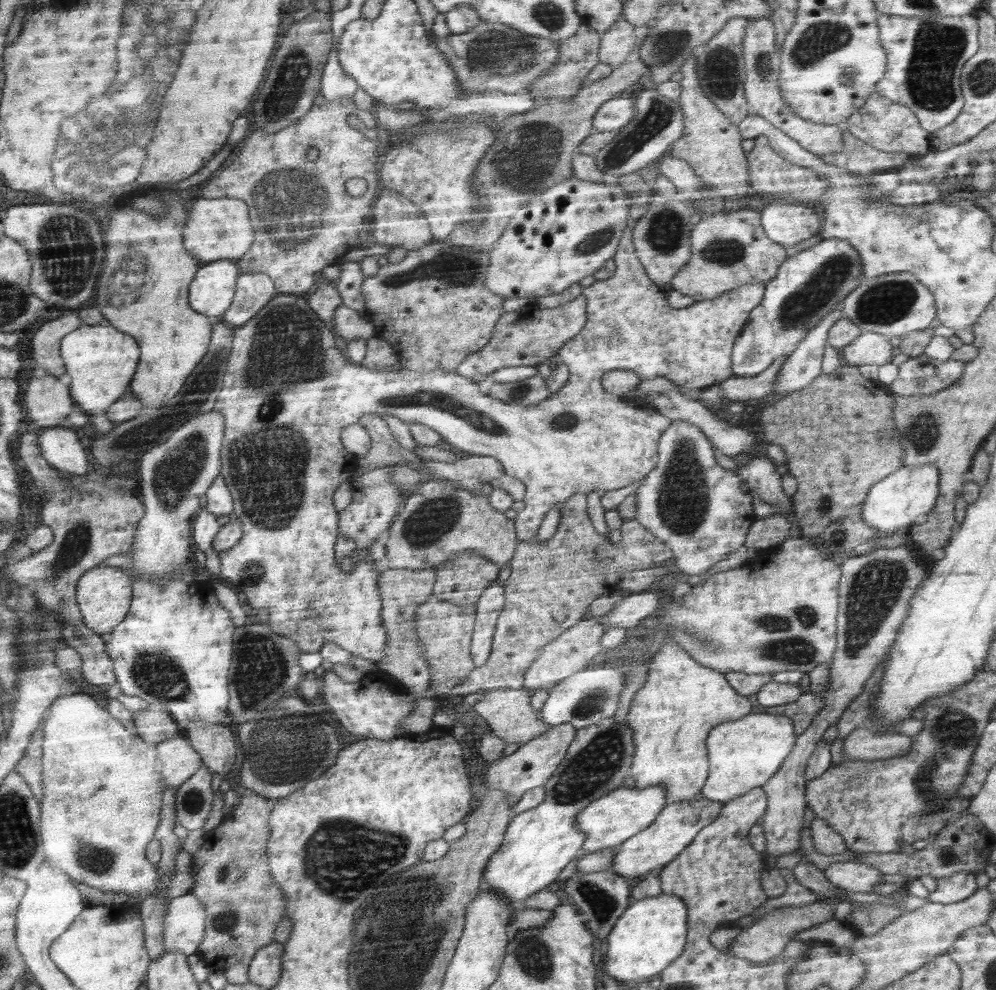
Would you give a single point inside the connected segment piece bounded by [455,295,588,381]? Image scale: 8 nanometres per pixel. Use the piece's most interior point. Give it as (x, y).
(525, 337)

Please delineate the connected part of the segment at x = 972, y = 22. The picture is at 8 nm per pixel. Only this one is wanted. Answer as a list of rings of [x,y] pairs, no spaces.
[[[881,14],[878,24],[889,64],[885,76],[878,80],[877,92],[910,108],[928,134],[941,131],[956,120],[964,106],[960,76],[964,63],[980,50],[977,17],[936,15],[931,18],[902,18]]]

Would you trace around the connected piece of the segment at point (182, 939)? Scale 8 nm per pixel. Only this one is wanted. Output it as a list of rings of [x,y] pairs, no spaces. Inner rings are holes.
[[[189,892],[169,902],[166,917],[165,945],[169,950],[198,954],[209,922],[208,906]]]

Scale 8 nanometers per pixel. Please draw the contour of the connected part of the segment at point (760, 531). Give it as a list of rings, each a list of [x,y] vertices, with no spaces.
[[[780,514],[755,520],[746,535],[746,546],[762,552],[773,549],[789,537],[790,522]]]

